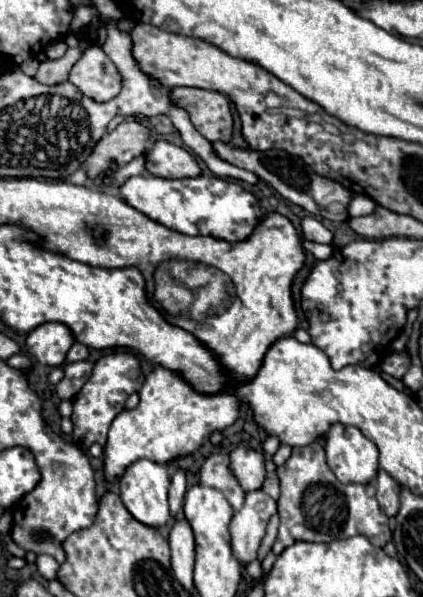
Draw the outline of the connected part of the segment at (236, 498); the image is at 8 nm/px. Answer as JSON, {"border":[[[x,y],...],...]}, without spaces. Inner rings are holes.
{"border":[[[211,454],[205,460],[205,464],[201,466],[201,484],[219,490],[227,498],[227,502],[231,504],[231,508],[235,512],[241,510],[243,500],[245,500],[245,492],[239,486],[237,478],[229,470],[229,456],[227,454]]]}

